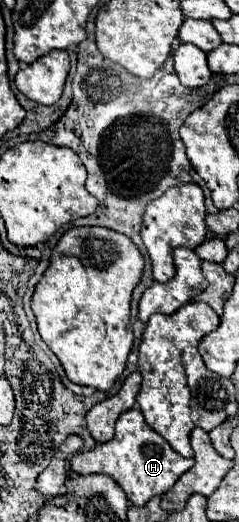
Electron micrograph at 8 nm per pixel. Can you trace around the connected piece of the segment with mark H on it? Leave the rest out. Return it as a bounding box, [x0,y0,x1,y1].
[70,409,194,505]

